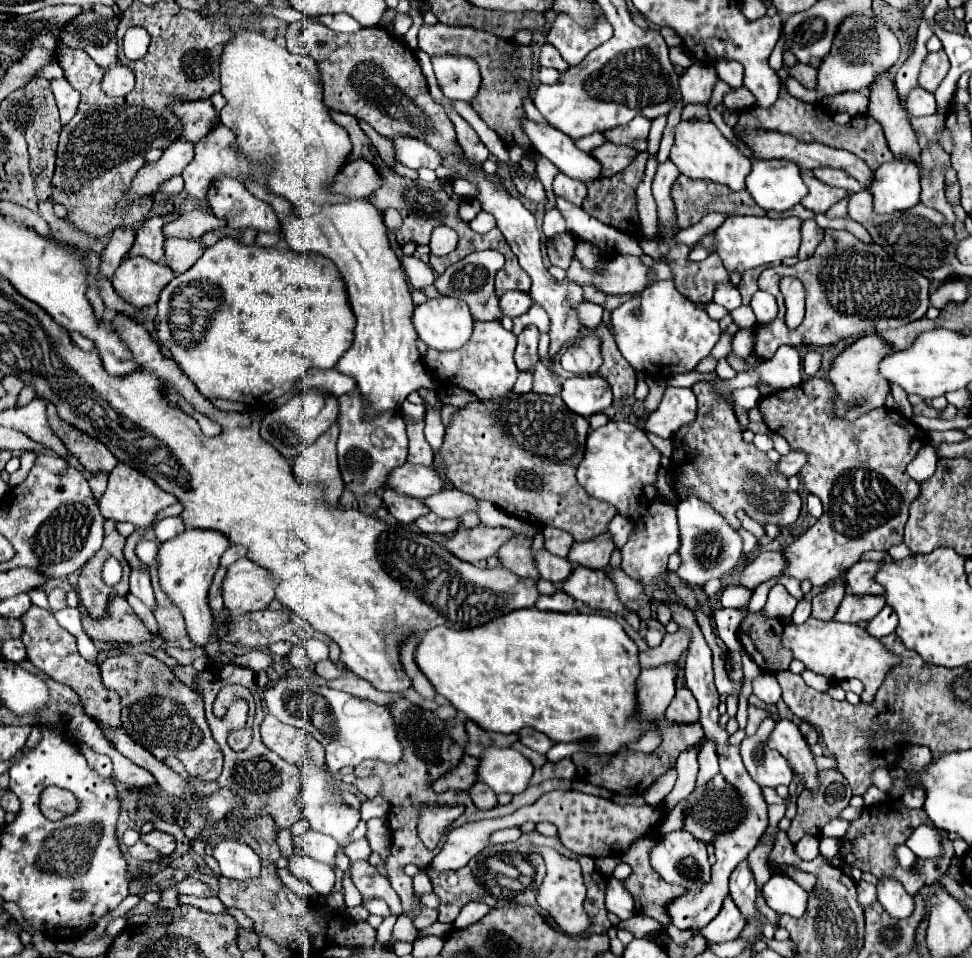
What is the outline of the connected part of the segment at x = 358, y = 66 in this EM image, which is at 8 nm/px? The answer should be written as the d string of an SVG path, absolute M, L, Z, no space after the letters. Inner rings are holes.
M300 19L288 25L286 47L294 55L310 55L316 61L322 73L324 103L330 109L364 119L384 137L412 135L424 139L440 155L448 155L452 147L458 147L450 117L428 93L416 53L386 29L374 25L356 33L336 33L320 23Z

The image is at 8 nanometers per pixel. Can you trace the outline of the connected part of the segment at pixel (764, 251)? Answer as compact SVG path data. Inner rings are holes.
M728 217L716 229L716 253L720 255L728 271L736 269L744 273L746 269L782 261L786 257L796 257L800 247L800 225L802 219L770 219L770 217Z

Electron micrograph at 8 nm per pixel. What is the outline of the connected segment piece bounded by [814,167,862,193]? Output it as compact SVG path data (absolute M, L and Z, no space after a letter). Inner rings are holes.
M820 167L820 169L814 169L814 177L820 179L822 183L826 185L832 185L832 187L844 187L852 193L856 191L862 191L860 183L856 179L852 179L848 173L840 171L840 169L832 169L832 167Z

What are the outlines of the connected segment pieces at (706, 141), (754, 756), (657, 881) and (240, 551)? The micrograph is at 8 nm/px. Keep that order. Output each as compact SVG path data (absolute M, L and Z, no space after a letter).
M680 121L676 127L676 143L670 151L670 159L680 169L680 173L684 173L686 177L728 185L736 192L744 189L744 179L746 179L748 171L752 169L750 159L746 155L742 155L740 149L734 143L730 143L712 121L708 121L708 123Z
M768 717L760 723L758 731L754 737L744 737L740 743L740 755L744 759L744 765L750 773L750 777L762 785L762 787L778 787L778 785L790 785L794 779L794 773L786 759L778 753L772 751L766 741L768 735L772 733L772 727L776 723Z
M644 837L632 843L632 847L620 858L632 867L632 875L623 880L624 887L630 891L636 903L636 911L654 917L662 925L668 925L666 903L682 895L686 889L680 885L666 883L650 865L648 851L656 843L656 839Z
M232 545L232 547L222 555L220 565L222 565L222 567L230 567L234 561L238 561L238 559L242 559L242 557L246 557L244 547L236 547L236 545Z

